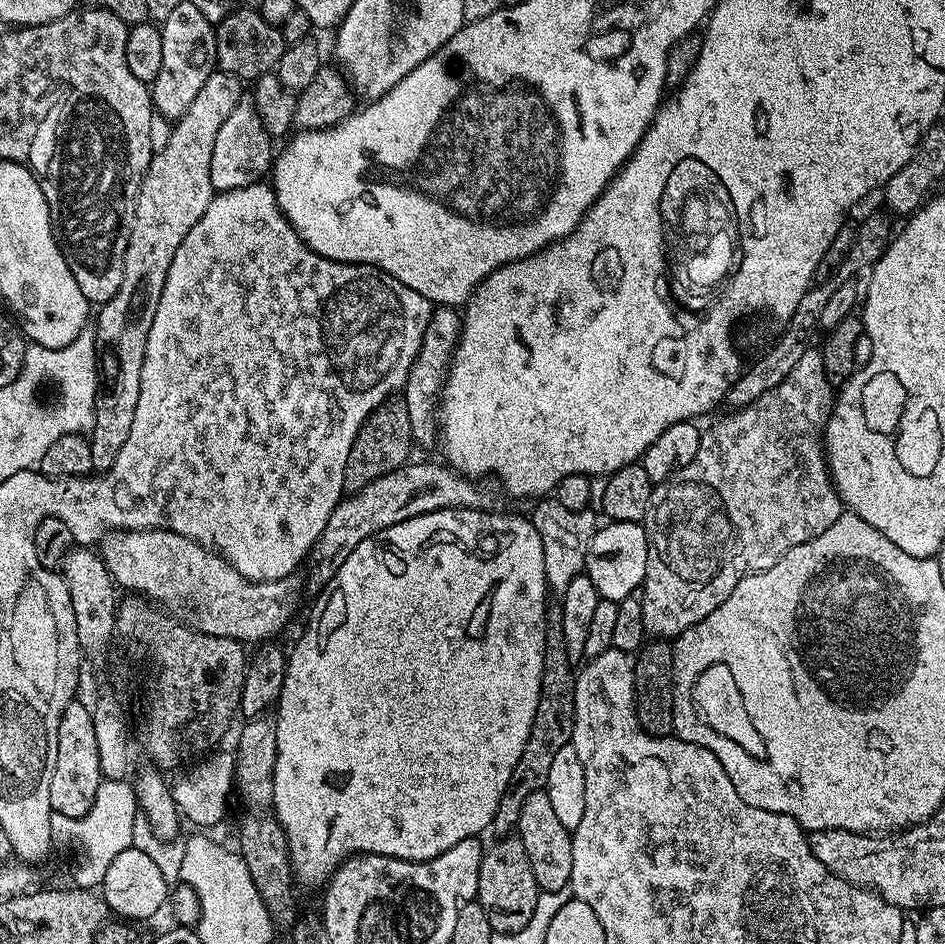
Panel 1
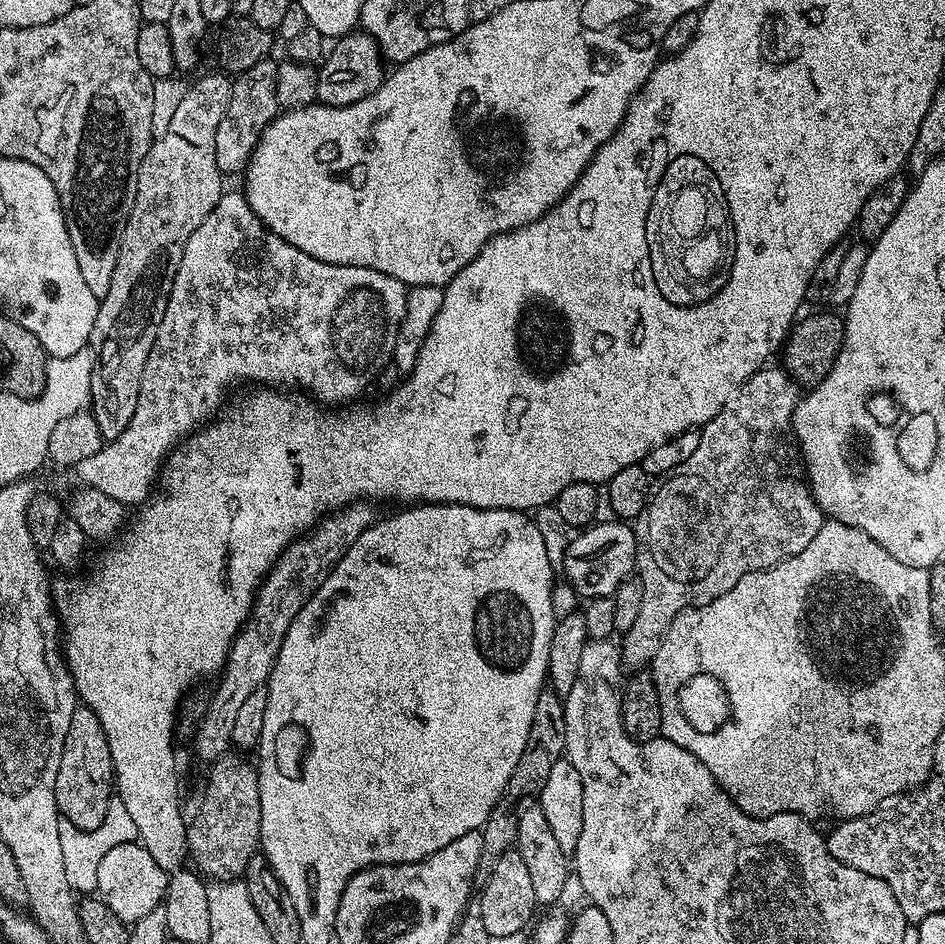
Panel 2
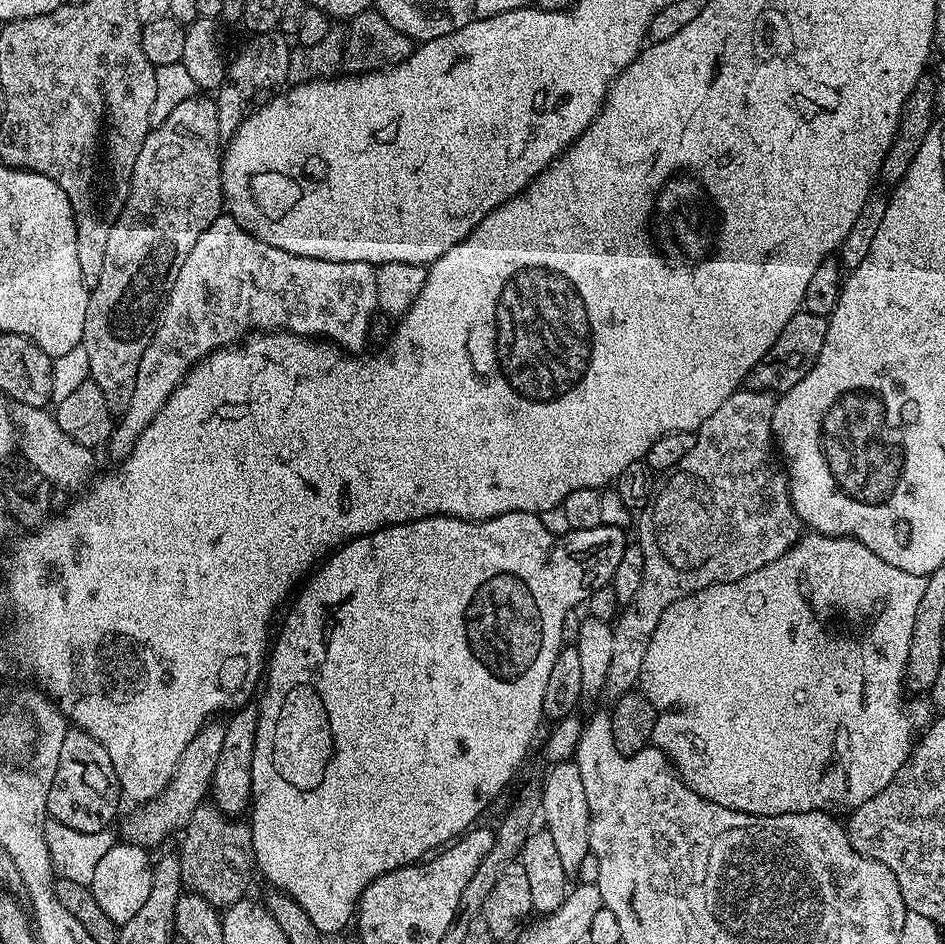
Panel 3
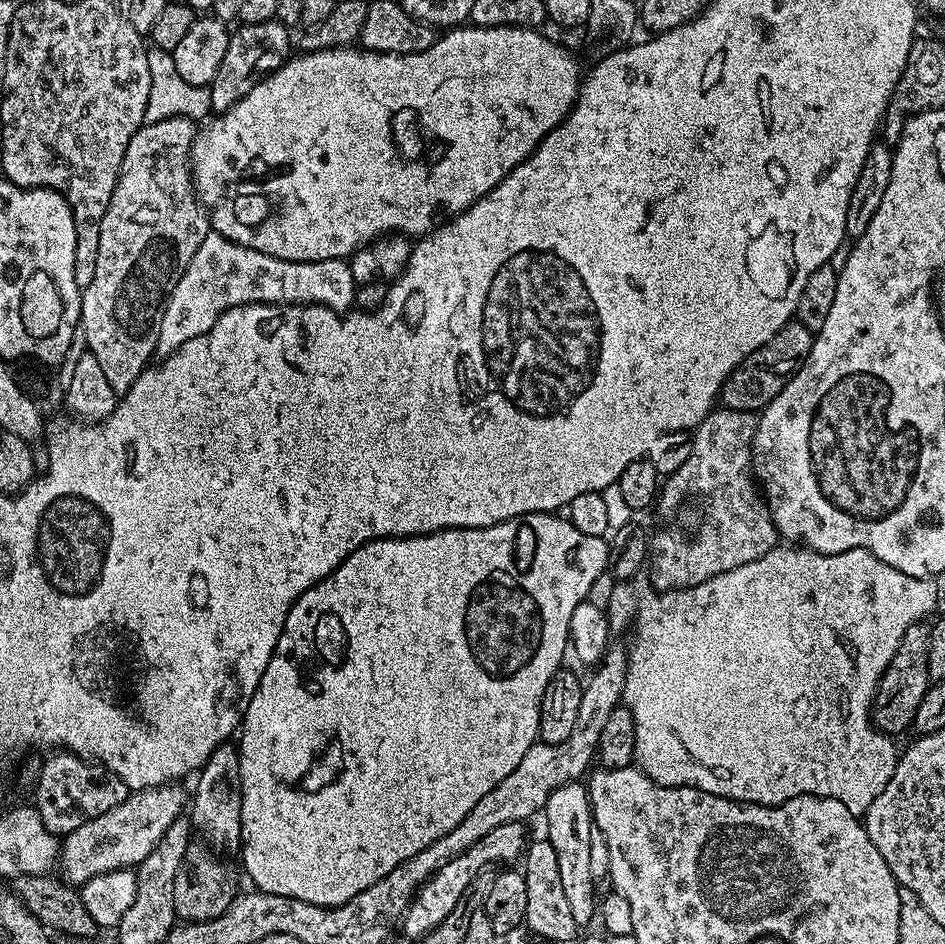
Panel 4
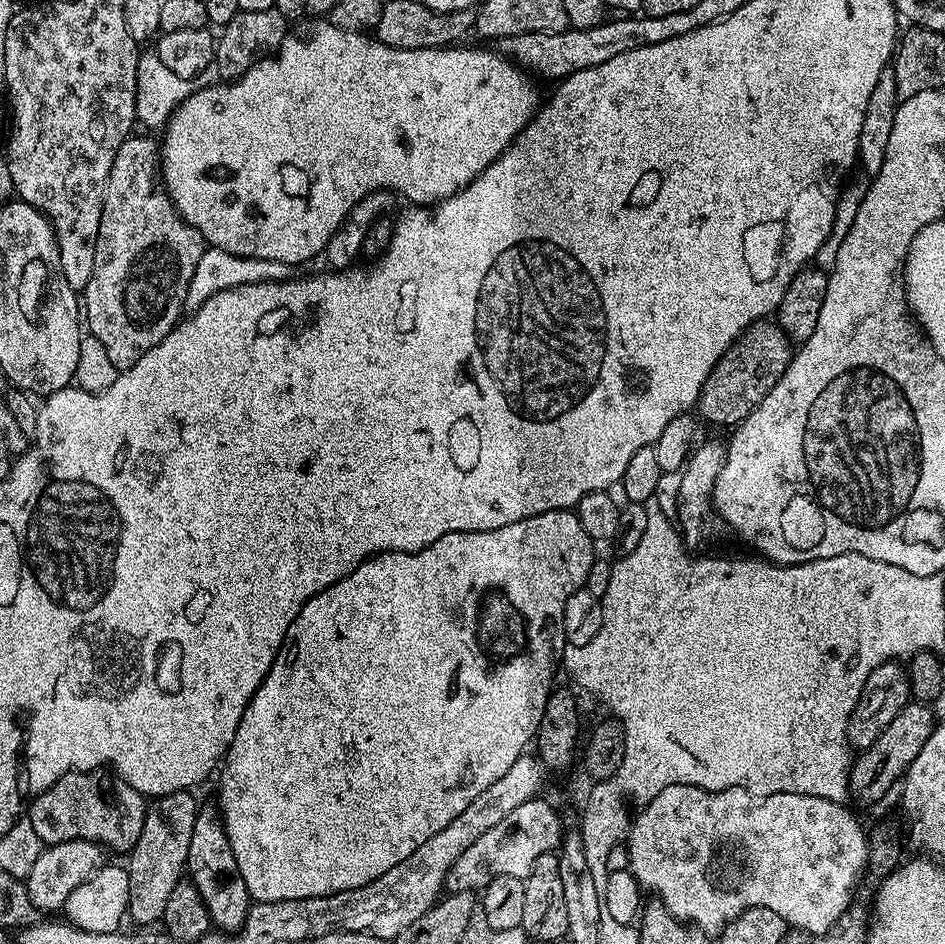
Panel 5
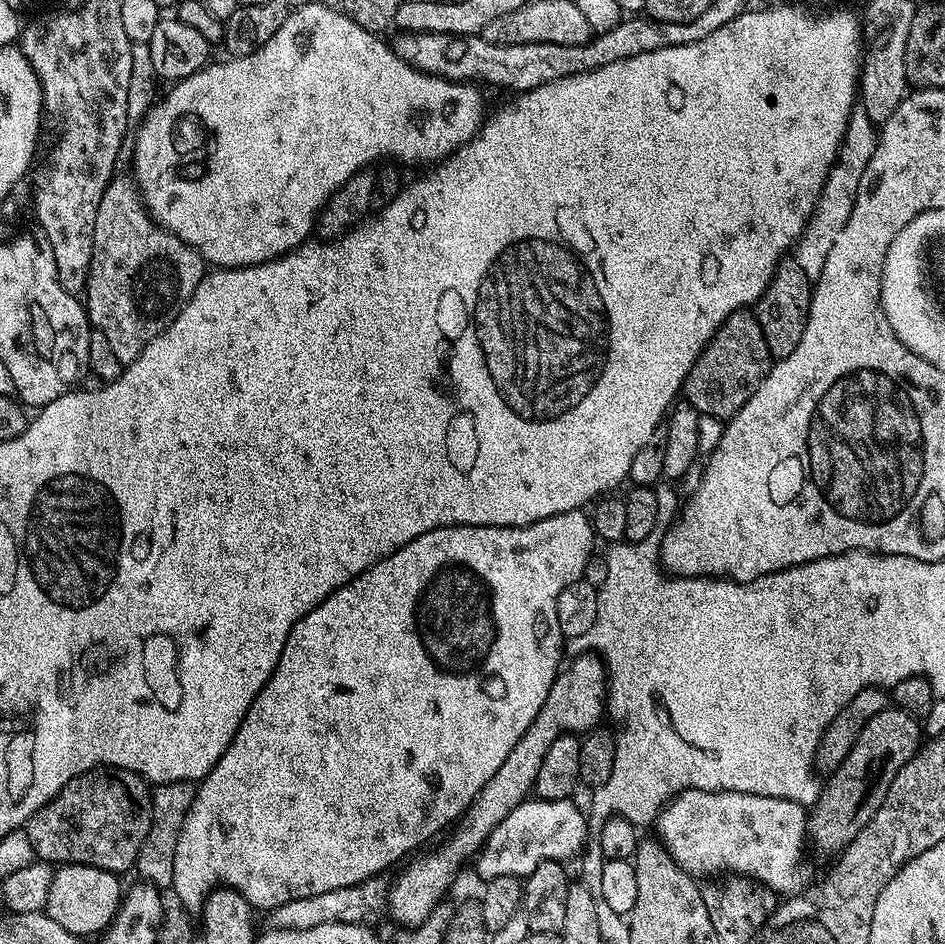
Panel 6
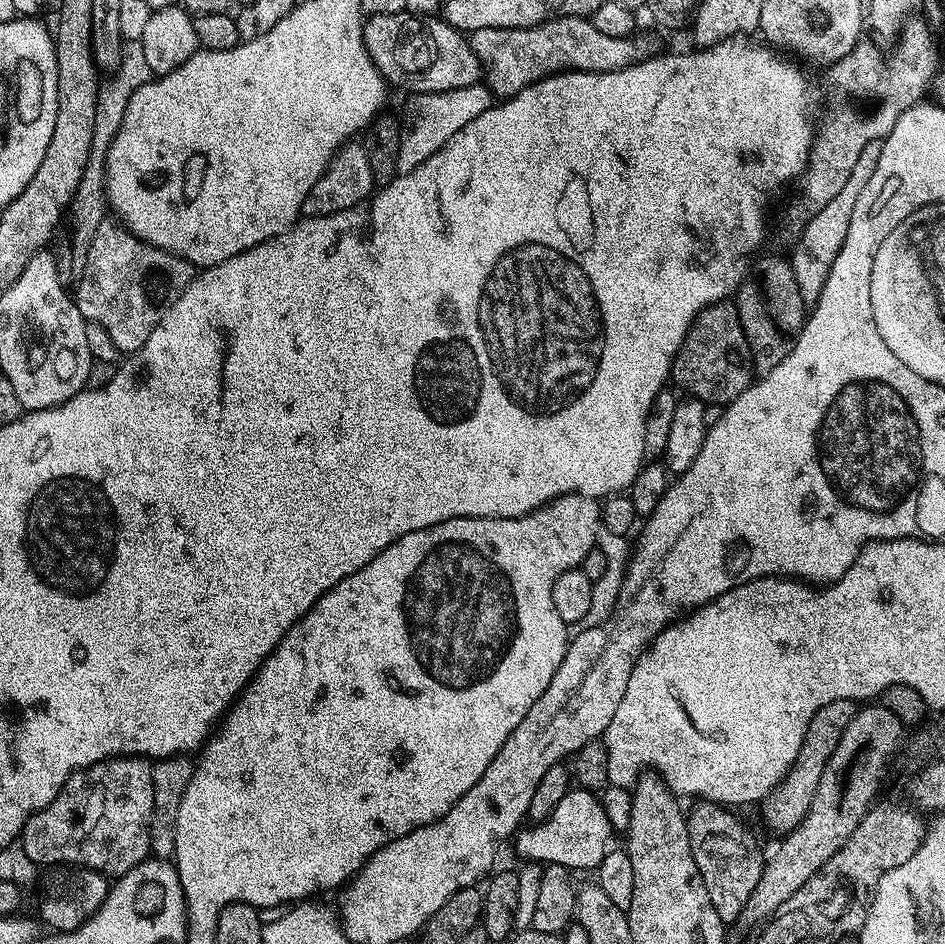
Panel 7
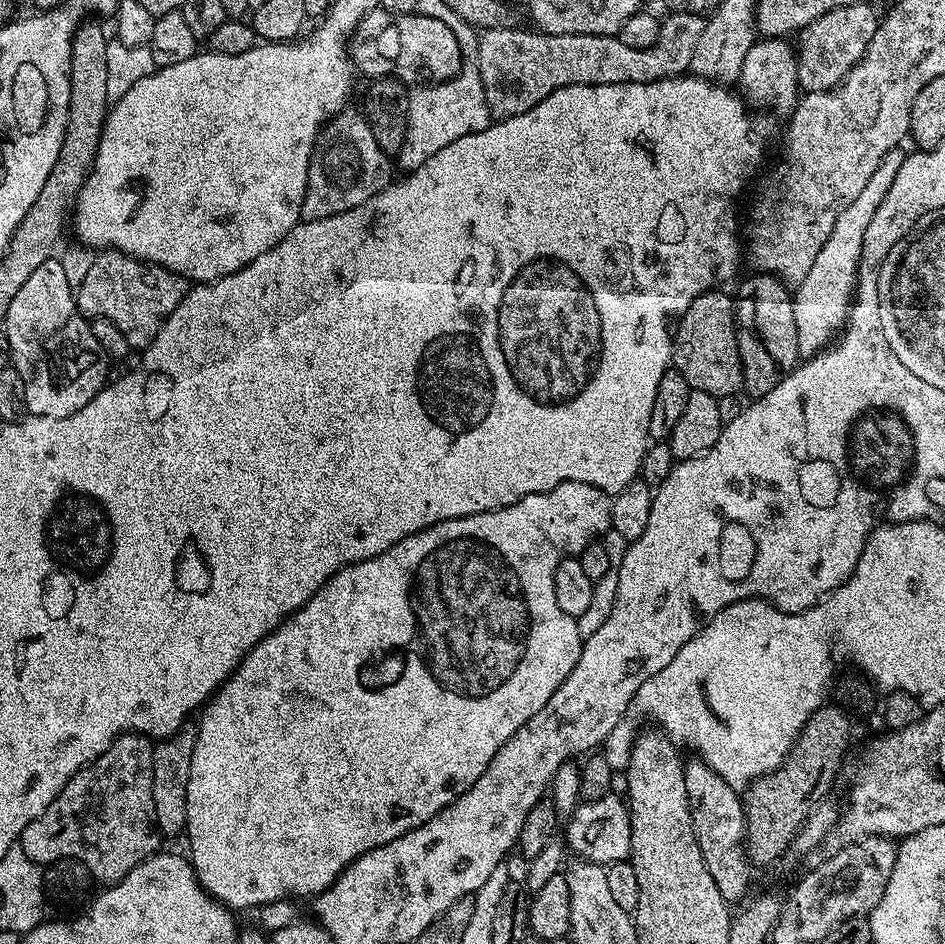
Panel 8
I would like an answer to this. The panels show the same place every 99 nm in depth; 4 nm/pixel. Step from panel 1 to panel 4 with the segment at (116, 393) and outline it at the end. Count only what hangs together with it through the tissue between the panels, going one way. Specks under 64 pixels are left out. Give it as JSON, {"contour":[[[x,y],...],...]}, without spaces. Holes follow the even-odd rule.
{"contour":[[[174,116],[153,124],[144,123],[134,138],[130,138],[130,146],[126,146],[110,206],[106,206],[106,214],[102,214],[98,263],[90,286],[80,293],[78,328],[82,340],[84,336],[87,351],[98,358],[110,386],[114,386],[118,394],[128,392],[145,368],[149,367],[156,351],[158,330],[162,326],[168,296],[174,286],[178,286],[178,278],[182,278],[186,266],[190,266],[190,258],[194,258],[198,246],[202,246],[210,231],[208,213],[192,187],[190,149],[197,131],[197,125],[186,116]]]}

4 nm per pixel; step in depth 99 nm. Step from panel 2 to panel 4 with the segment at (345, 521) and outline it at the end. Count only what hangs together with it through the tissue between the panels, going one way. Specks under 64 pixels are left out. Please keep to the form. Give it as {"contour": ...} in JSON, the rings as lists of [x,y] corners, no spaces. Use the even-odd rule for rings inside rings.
{"contour":[[[173,782],[157,788],[129,791],[128,797],[118,806],[106,810],[106,814],[83,820],[78,830],[63,837],[59,875],[73,886],[82,886],[90,882],[90,878],[98,878],[98,874],[106,874],[110,870],[135,869],[146,858],[146,854],[154,850],[162,834],[170,830],[173,822],[185,815],[190,796],[186,788],[184,792],[184,786],[183,783]]]}

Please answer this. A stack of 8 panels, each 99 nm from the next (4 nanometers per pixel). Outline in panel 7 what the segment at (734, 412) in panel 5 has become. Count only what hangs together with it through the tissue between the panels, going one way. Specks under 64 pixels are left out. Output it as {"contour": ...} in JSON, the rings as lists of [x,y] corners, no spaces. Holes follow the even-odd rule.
{"contour":[[[721,302],[700,311],[682,346],[676,351],[670,380],[673,385],[677,384],[675,387],[681,393],[684,391],[691,399],[701,400],[706,406],[727,406],[754,383],[752,364],[752,348],[740,321],[740,312],[735,303]]]}

